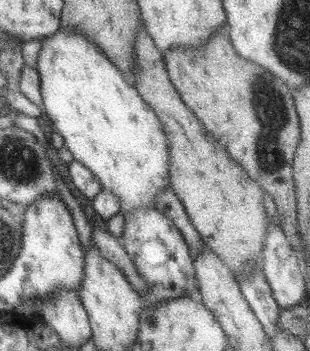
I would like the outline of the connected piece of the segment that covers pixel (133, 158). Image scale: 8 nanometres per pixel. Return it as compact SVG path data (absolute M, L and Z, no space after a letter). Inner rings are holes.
M57 29L51 36L43 37L40 40L38 54L36 55L36 71L39 76L39 88L42 98L42 107L45 109L45 114L49 117L49 121L52 123L53 131L56 131L59 136L63 138L63 144L71 153L73 160L80 162L91 174L95 176L101 189L107 189L111 191L117 201L119 201L119 213L123 215L125 211L131 209L137 209L137 207L143 207L145 205L155 206L155 195L163 189L163 187L169 187L169 162L170 162L170 143L167 142L167 136L163 132L163 126L157 116L153 113L153 110L147 106L147 103L139 96L139 93L134 87L134 83L129 79L121 75L121 71L107 59L105 53L95 47L95 43L91 43L85 35L81 33L75 33L75 31L63 31L63 29Z

